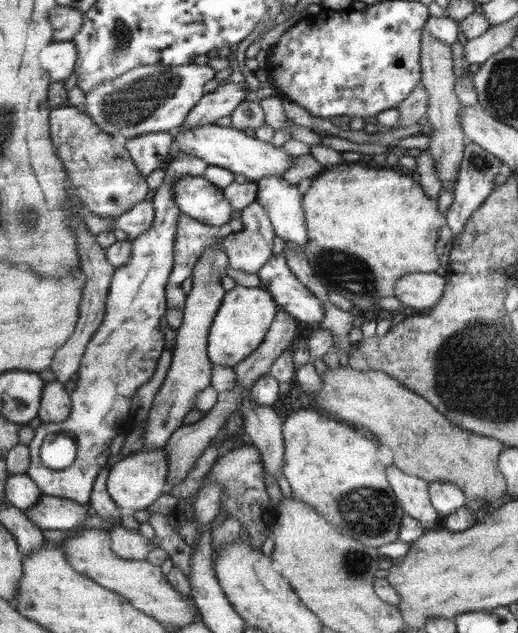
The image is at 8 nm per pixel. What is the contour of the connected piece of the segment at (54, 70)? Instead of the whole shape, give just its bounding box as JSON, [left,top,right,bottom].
[40,41,76,82]

